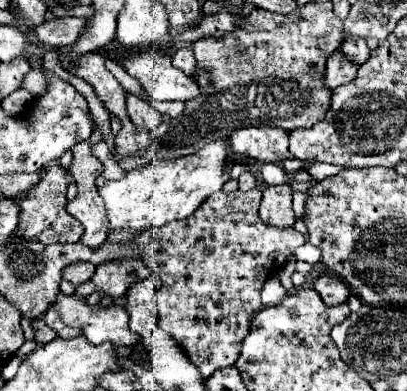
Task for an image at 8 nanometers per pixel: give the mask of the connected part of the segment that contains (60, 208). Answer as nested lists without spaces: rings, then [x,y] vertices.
[[[50,162],[50,166],[44,168],[44,176],[38,184],[38,188],[32,188],[28,198],[18,200],[20,206],[20,224],[18,224],[18,236],[56,244],[56,242],[78,242],[82,236],[82,224],[66,212],[66,186],[72,182],[72,176],[64,172],[60,162]]]

